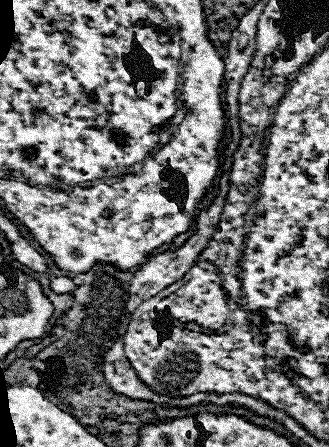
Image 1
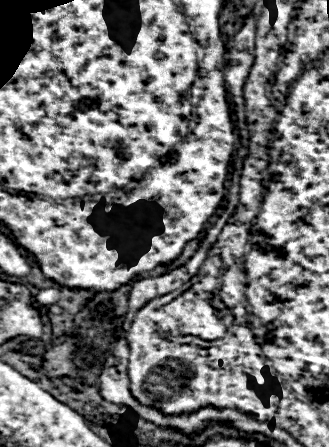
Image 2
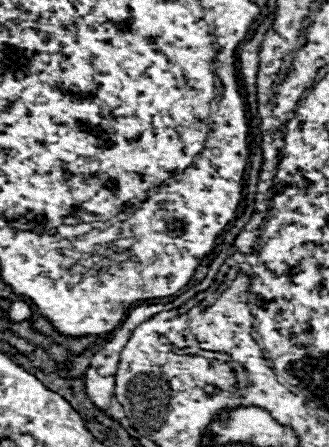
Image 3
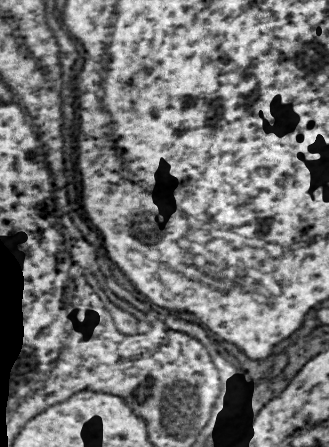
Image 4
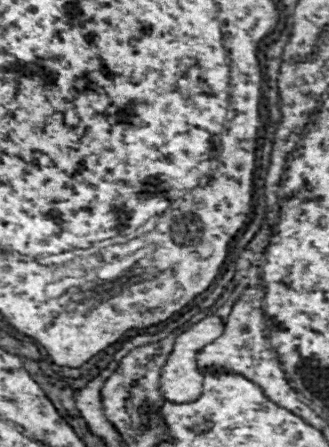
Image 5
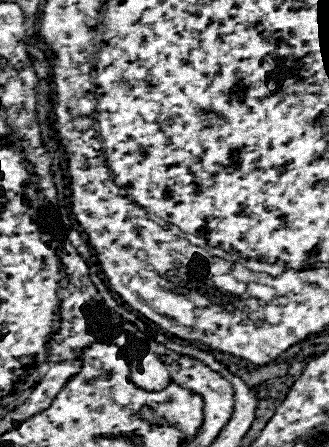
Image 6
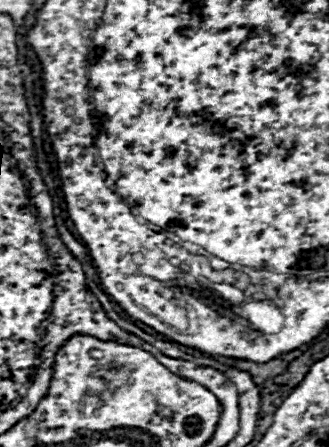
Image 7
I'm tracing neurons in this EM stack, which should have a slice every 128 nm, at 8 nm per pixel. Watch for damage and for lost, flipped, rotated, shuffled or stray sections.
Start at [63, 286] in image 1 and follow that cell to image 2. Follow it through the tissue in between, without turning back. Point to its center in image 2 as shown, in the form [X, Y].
[47, 297]

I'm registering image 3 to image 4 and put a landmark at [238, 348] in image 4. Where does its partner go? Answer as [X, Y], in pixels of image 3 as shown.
[90, 348]

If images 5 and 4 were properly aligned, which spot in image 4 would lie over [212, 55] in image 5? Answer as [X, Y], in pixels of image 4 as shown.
[116, 55]

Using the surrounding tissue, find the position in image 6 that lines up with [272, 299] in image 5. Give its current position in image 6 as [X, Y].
[56, 299]

